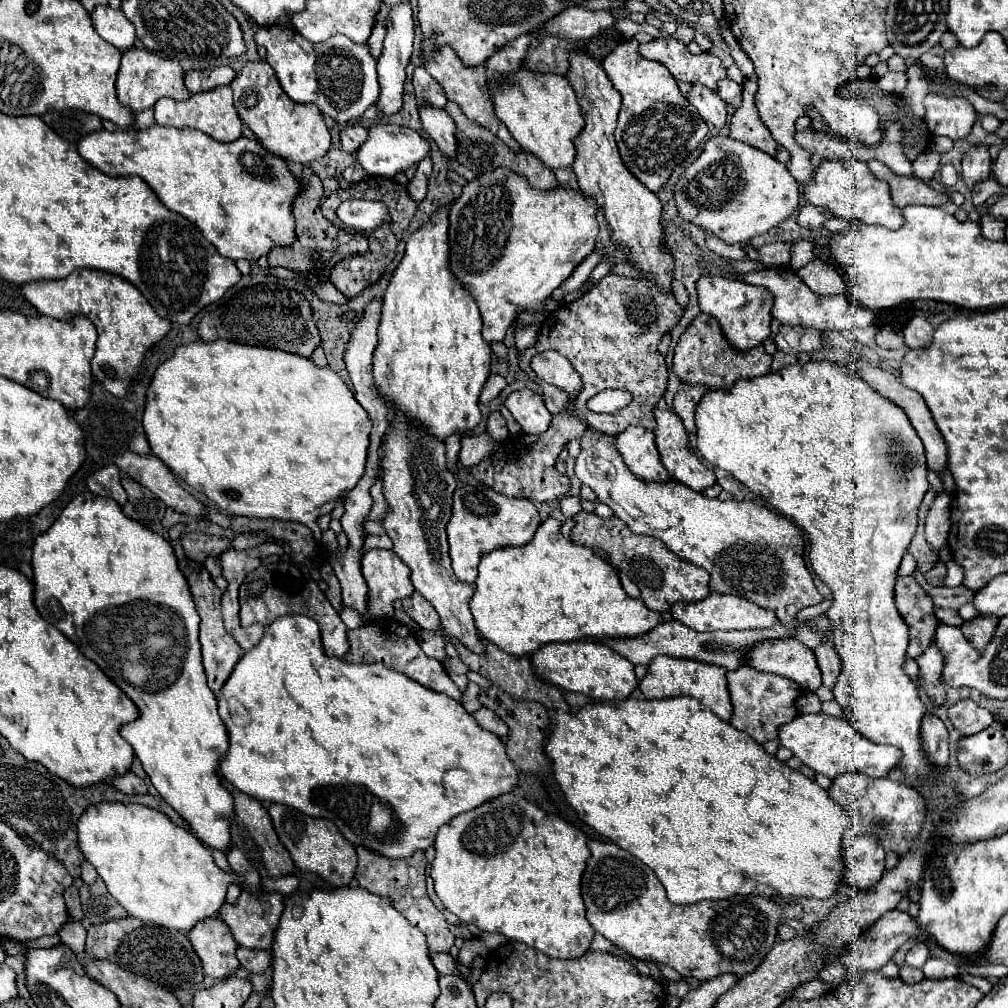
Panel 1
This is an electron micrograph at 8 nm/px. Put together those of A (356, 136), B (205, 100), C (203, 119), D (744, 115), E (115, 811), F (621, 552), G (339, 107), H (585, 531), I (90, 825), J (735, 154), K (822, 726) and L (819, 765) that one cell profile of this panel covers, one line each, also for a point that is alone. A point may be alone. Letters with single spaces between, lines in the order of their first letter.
A
B C
D
E I
F H
G
J
K L

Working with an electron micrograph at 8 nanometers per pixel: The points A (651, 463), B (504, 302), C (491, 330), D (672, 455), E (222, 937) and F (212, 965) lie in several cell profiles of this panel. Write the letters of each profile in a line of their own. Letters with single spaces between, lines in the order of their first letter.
A
B C
D
E F

